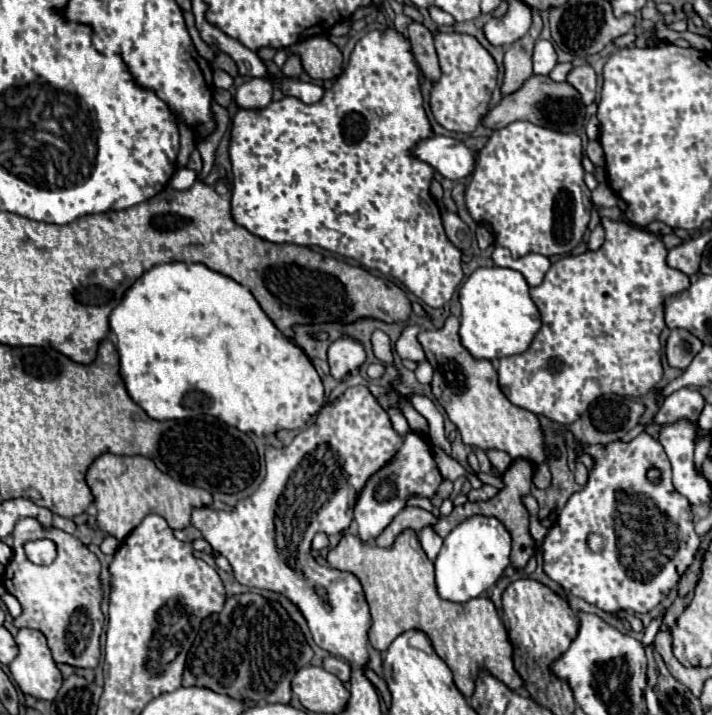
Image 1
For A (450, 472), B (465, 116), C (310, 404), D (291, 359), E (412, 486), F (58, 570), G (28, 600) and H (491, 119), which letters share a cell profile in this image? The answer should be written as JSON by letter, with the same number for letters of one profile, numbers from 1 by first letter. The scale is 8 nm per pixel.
{"A":1,"B":2,"C":3,"D":3,"E":4,"F":5,"G":5,"H":6}

